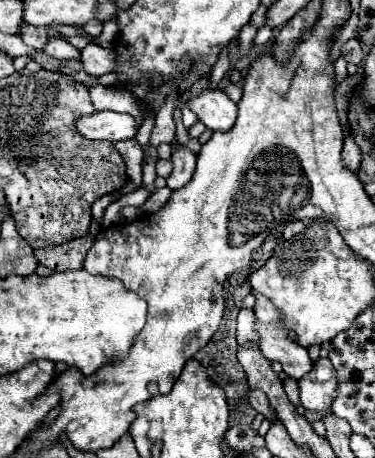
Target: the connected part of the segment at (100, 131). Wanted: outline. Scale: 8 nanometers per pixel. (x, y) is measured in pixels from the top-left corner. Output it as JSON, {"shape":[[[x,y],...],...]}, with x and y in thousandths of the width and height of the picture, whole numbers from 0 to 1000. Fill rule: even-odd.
{"shape":[[[272,240],[240,253],[219,253],[203,266],[203,284],[240,306],[320,310],[320,306],[357,301],[368,293],[368,271],[363,258],[347,249]]]}

